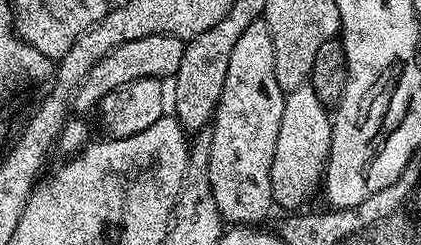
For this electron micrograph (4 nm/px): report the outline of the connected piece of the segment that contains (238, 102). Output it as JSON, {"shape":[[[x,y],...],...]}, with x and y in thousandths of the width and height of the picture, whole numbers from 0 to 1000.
{"shape":[[[622,73],[601,82],[591,114],[582,114],[582,135],[563,159],[563,180],[553,196],[553,216],[544,224],[544,294],[534,294],[534,359],[525,359],[525,408],[511,445],[511,478],[496,527],[501,535],[501,600],[496,604],[496,751],[506,767],[506,816],[515,816],[515,849],[525,865],[532,910],[539,914],[615,914],[622,890],[641,857],[648,857],[648,812],[644,804],[644,673],[648,669],[648,620],[658,604],[658,539],[667,539],[667,457],[672,453],[672,408],[677,376],[667,343],[658,343],[658,294],[653,290],[653,249],[648,245],[648,147],[639,131],[634,94]]]}

